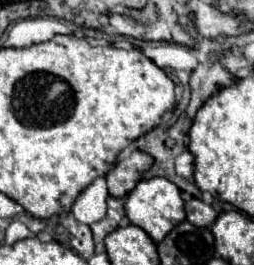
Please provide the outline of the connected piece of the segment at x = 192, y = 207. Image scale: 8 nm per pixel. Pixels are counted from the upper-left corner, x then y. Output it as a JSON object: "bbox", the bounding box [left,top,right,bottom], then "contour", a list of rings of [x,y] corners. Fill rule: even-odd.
{"bbox":[185,199,217,227],"contour":[[[189,199],[185,203],[185,213],[187,213],[187,221],[193,223],[195,227],[209,227],[217,217],[213,207],[203,203],[201,199]]]}

